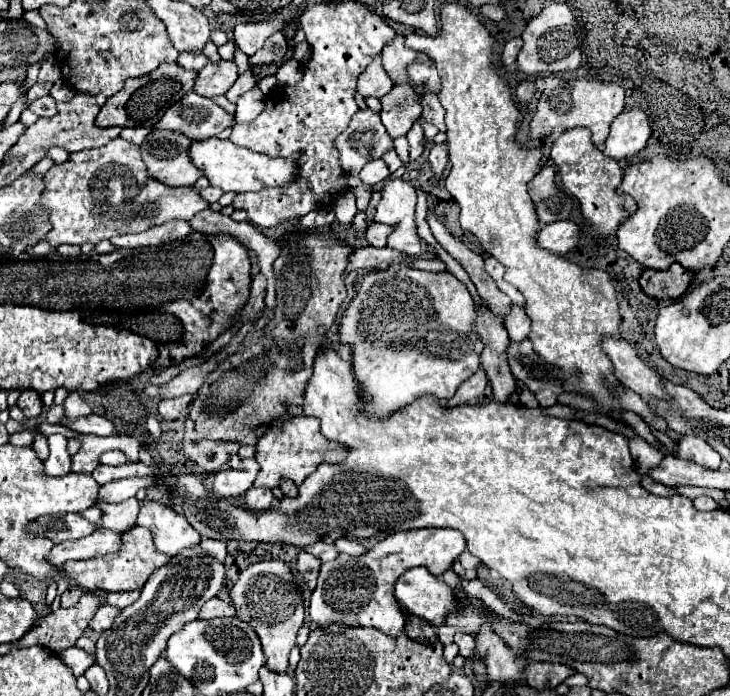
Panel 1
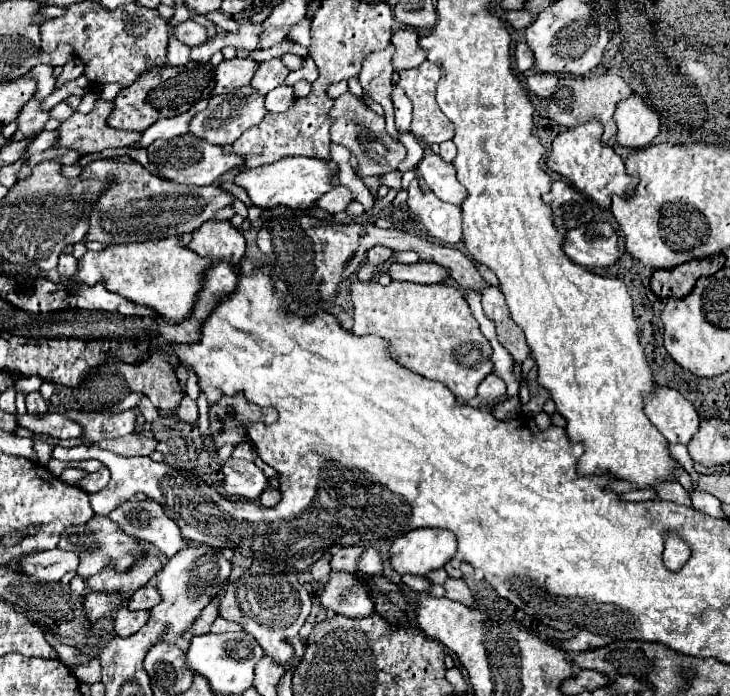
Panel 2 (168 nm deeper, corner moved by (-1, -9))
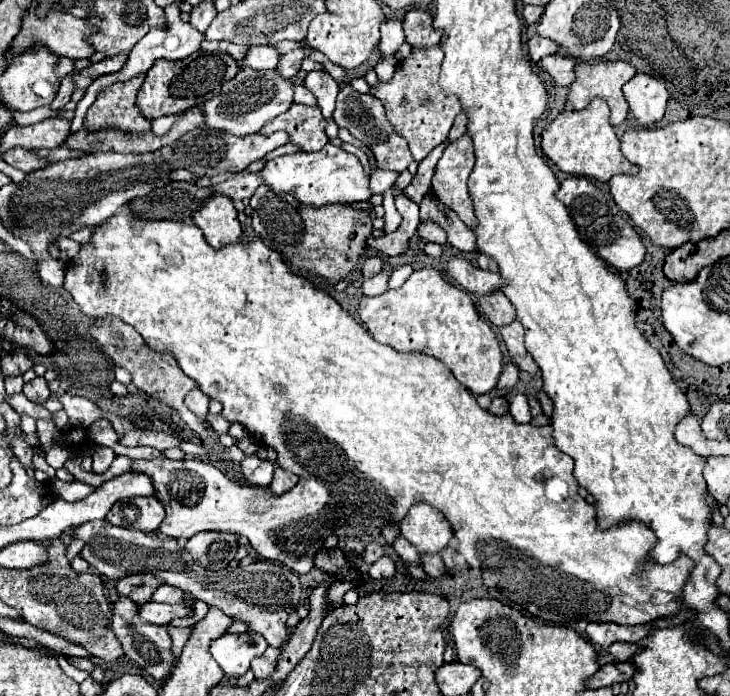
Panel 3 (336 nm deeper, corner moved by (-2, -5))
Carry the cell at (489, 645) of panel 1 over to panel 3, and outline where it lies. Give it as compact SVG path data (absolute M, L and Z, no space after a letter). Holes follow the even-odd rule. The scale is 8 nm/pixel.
M420 554L420 566L430 578L440 578L446 574L446 566L440 558L440 554Z

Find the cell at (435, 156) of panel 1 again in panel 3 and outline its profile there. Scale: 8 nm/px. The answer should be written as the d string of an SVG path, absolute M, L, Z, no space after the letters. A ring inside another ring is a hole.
M460 112L460 114L456 116L456 122L454 122L450 134L448 134L448 140L454 142L454 140L460 138L464 132L466 132L466 118L464 118L464 112Z

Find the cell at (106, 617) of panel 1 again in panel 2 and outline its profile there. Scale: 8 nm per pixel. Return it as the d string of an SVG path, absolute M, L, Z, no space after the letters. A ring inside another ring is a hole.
M119 608L115 622L113 622L113 630L117 636L131 636L135 634L149 618L147 610L139 610L139 612L131 612L127 608Z

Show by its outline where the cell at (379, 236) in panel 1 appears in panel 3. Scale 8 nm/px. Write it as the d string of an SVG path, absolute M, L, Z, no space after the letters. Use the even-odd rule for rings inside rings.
M370 256L370 258L366 258L366 260L364 260L364 266L362 266L364 278L376 276L376 274L382 270L382 264L384 264L384 260L382 260L380 256Z

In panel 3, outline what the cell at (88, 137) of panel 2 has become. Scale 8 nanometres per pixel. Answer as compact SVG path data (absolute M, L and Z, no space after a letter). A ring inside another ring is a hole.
M138 74L126 82L114 82L104 88L90 106L84 126L92 132L104 126L118 126L126 134L148 132L150 120L144 118L136 106L136 96L144 78L146 74Z

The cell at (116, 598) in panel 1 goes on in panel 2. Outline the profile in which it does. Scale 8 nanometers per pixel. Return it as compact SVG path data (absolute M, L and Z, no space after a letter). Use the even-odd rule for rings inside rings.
M155 580L147 582L147 586L139 588L127 600L129 610L151 610L155 604L159 604L159 592L155 588Z

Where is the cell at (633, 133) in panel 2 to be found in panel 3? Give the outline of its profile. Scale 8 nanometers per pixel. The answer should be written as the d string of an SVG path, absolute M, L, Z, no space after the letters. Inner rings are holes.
M636 74L624 84L624 98L630 104L630 114L638 126L652 126L660 122L668 104L668 90L662 78L650 74Z

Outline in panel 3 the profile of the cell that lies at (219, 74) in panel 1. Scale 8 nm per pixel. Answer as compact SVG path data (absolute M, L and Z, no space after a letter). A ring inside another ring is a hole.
M250 46L244 62L240 62L240 68L254 68L254 70L272 70L280 62L280 54L274 46Z

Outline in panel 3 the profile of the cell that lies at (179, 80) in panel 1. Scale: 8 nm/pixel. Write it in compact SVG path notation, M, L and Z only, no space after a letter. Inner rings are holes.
M198 50L184 60L156 60L146 74L146 82L138 94L136 104L148 120L170 114L182 114L184 110L192 106L200 106L208 102L208 98L220 94L222 82L234 78L236 72L238 66L234 58L228 56L226 52L216 52L216 62L214 62L214 54L204 50Z

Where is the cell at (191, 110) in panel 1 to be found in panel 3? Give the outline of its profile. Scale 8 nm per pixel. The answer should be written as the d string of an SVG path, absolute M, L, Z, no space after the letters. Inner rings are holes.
M244 68L236 74L236 78L224 82L222 92L204 104L206 124L216 130L226 130L236 136L246 136L260 132L260 128L284 114L294 104L294 88L288 78L280 78L276 70L252 70Z

